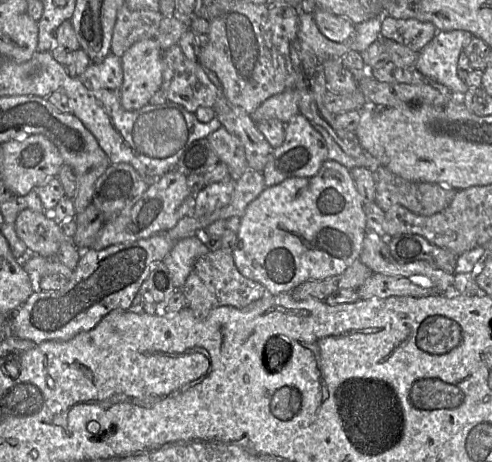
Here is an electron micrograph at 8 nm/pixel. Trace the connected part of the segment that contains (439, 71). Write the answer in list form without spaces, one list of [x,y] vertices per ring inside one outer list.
[[[438,31],[420,52],[415,68],[425,77],[455,94],[464,94],[468,86],[457,74],[458,59],[464,46],[474,37],[468,31]]]

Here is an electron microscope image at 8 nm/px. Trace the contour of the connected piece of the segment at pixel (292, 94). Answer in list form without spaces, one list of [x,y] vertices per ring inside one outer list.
[[[295,87],[269,97],[250,116],[255,123],[264,119],[276,118],[286,124],[299,113],[298,103],[299,94]]]

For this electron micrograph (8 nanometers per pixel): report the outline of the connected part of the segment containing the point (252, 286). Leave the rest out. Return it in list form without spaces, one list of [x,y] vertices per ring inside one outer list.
[[[222,249],[209,251],[199,257],[181,290],[186,298],[186,308],[191,309],[200,319],[204,319],[213,309],[220,306],[246,308],[268,293],[262,284],[243,276],[234,263],[233,254]]]

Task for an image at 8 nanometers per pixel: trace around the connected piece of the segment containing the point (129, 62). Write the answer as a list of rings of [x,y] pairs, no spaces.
[[[155,38],[134,43],[121,57],[121,105],[128,111],[150,103],[162,84],[162,53]]]

